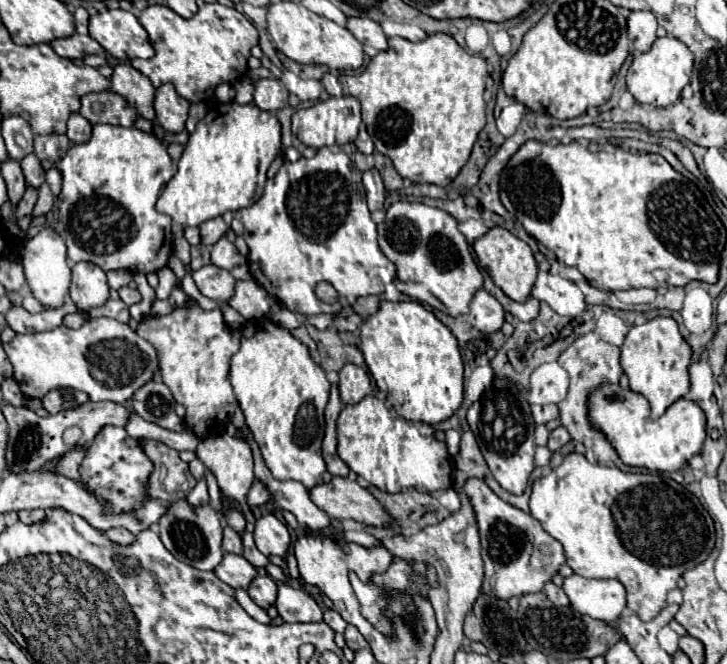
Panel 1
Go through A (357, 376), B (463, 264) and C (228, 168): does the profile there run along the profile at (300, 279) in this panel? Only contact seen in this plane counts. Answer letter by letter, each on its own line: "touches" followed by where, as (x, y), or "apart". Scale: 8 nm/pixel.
A: apart
B: touches (384, 253)
C: touches (248, 206)

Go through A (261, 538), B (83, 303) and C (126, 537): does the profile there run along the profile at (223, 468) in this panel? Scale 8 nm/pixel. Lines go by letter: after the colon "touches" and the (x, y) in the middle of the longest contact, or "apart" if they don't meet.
A: apart
B: apart
C: apart

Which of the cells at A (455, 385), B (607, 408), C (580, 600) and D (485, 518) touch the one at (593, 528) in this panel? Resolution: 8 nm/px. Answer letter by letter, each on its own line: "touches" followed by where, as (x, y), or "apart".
A: apart
B: touches (659, 472)
C: touches (607, 577)
D: touches (550, 535)

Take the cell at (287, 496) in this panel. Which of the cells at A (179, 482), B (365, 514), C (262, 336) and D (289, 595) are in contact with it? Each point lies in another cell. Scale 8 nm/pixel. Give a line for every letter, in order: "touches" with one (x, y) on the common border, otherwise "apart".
A: apart
B: touches (320, 507)
C: touches (268, 467)
D: apart

